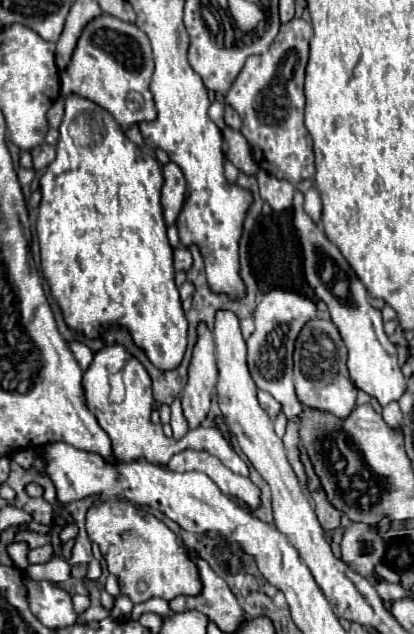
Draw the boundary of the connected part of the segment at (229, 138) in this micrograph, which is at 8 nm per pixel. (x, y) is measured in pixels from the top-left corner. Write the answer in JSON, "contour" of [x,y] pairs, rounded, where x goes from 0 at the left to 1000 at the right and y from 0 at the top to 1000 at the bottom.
{"contour":[[[560,200],[536,203],[541,213],[541,244],[551,254],[560,254],[585,273],[614,276],[623,270],[618,254],[609,251],[609,238],[599,222],[580,207],[560,207]]]}

